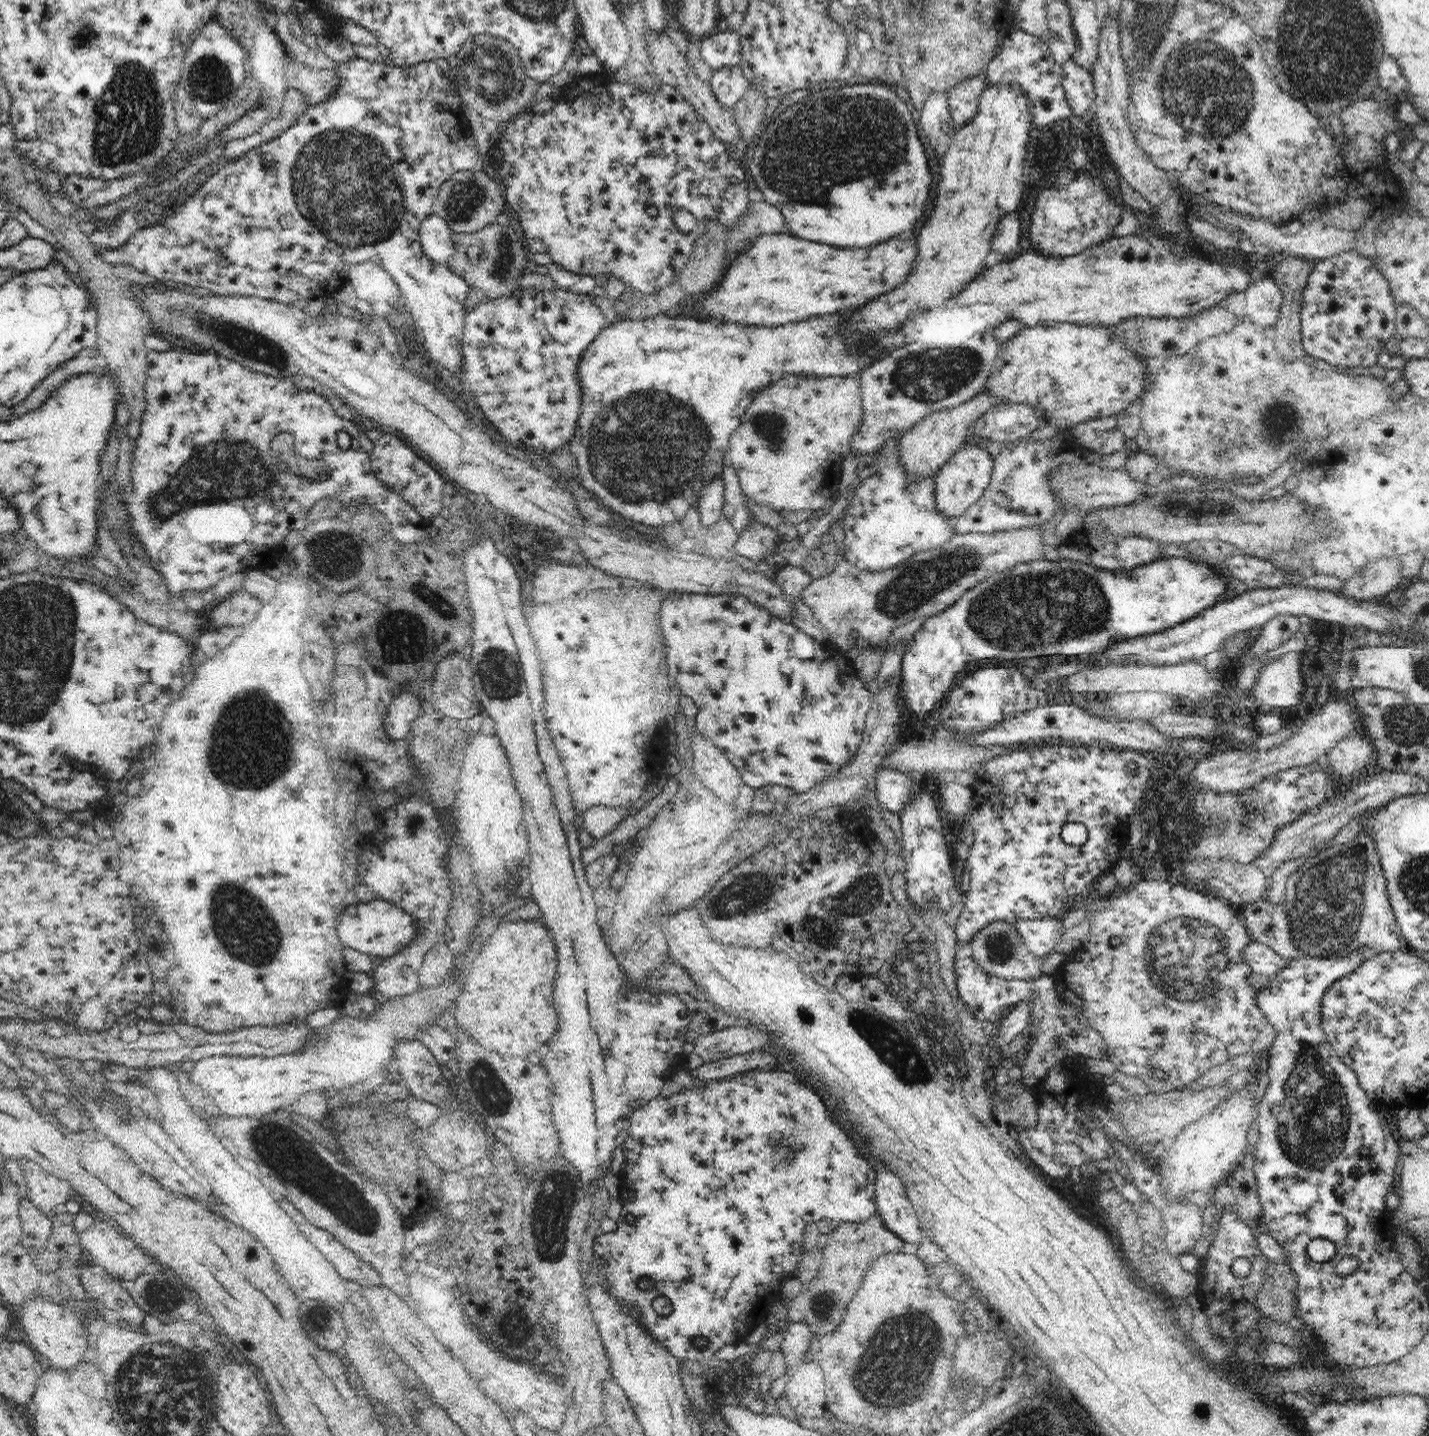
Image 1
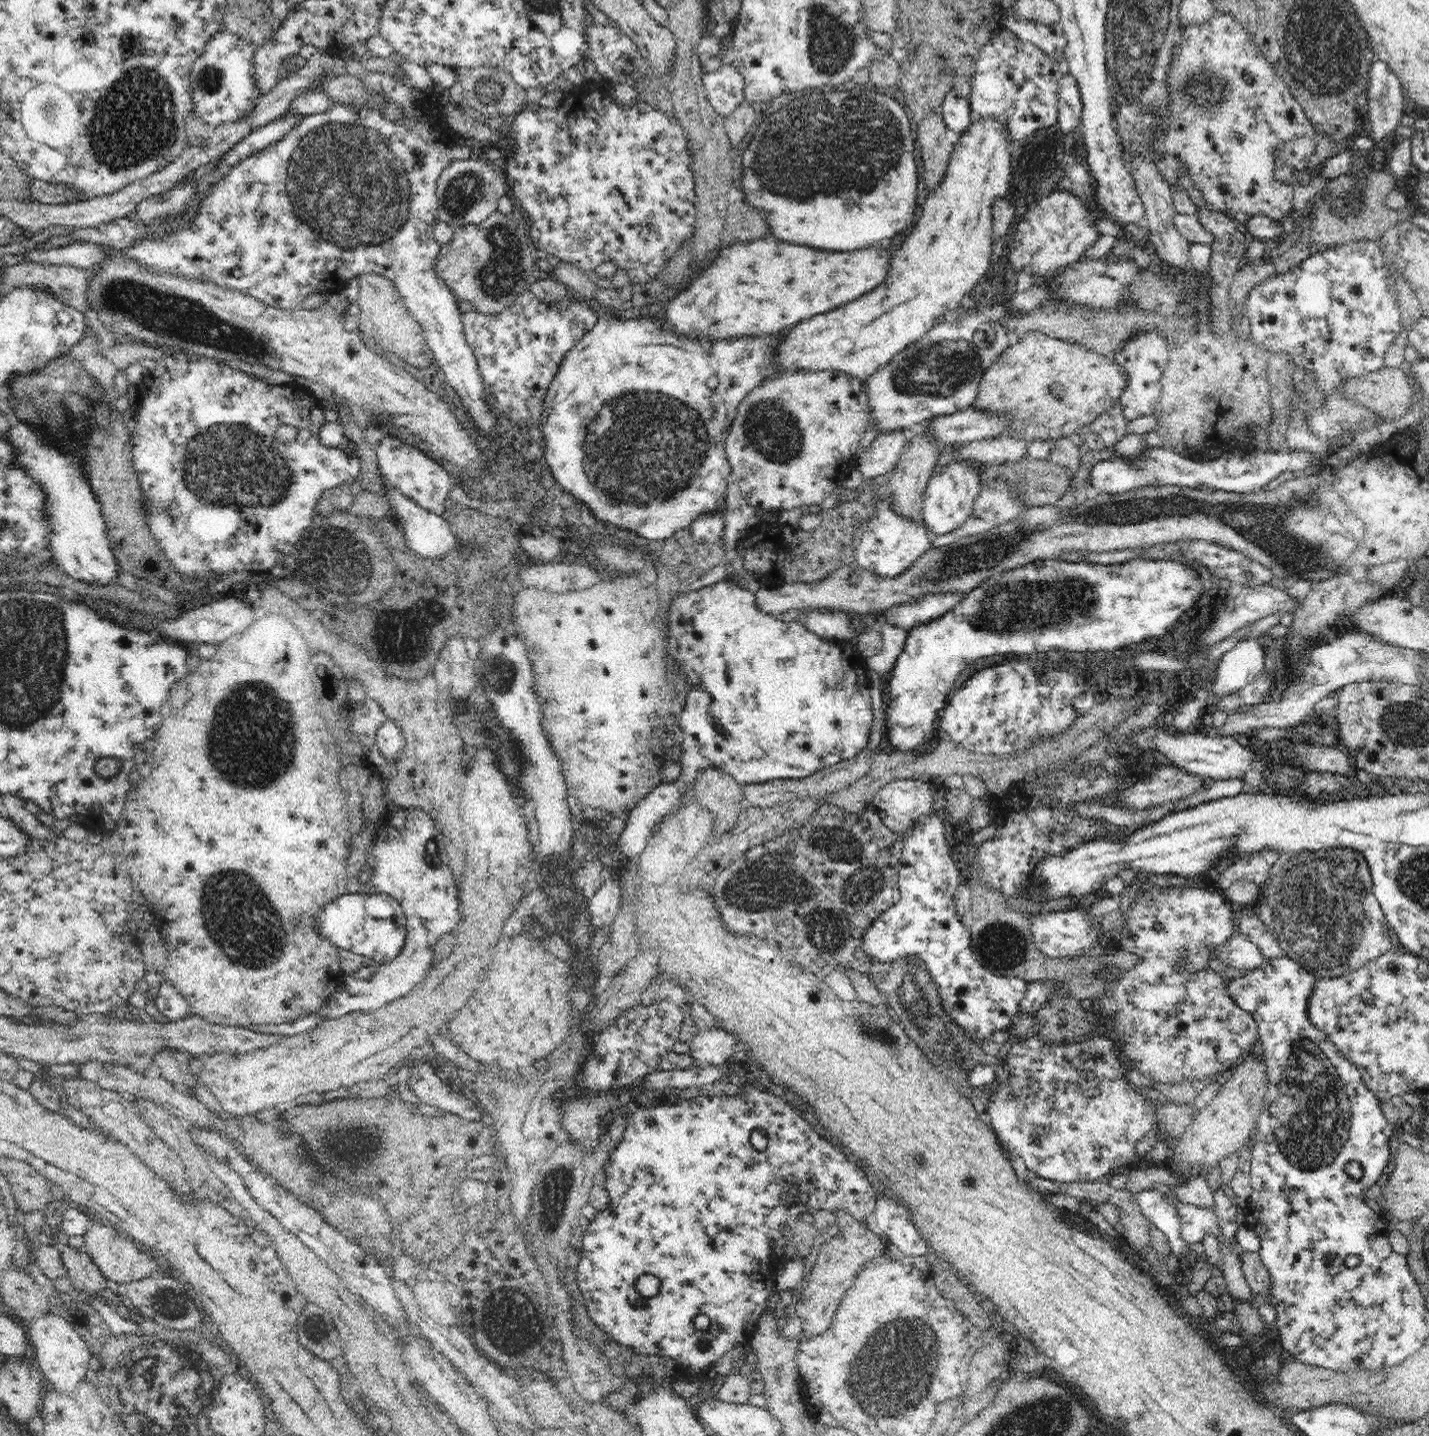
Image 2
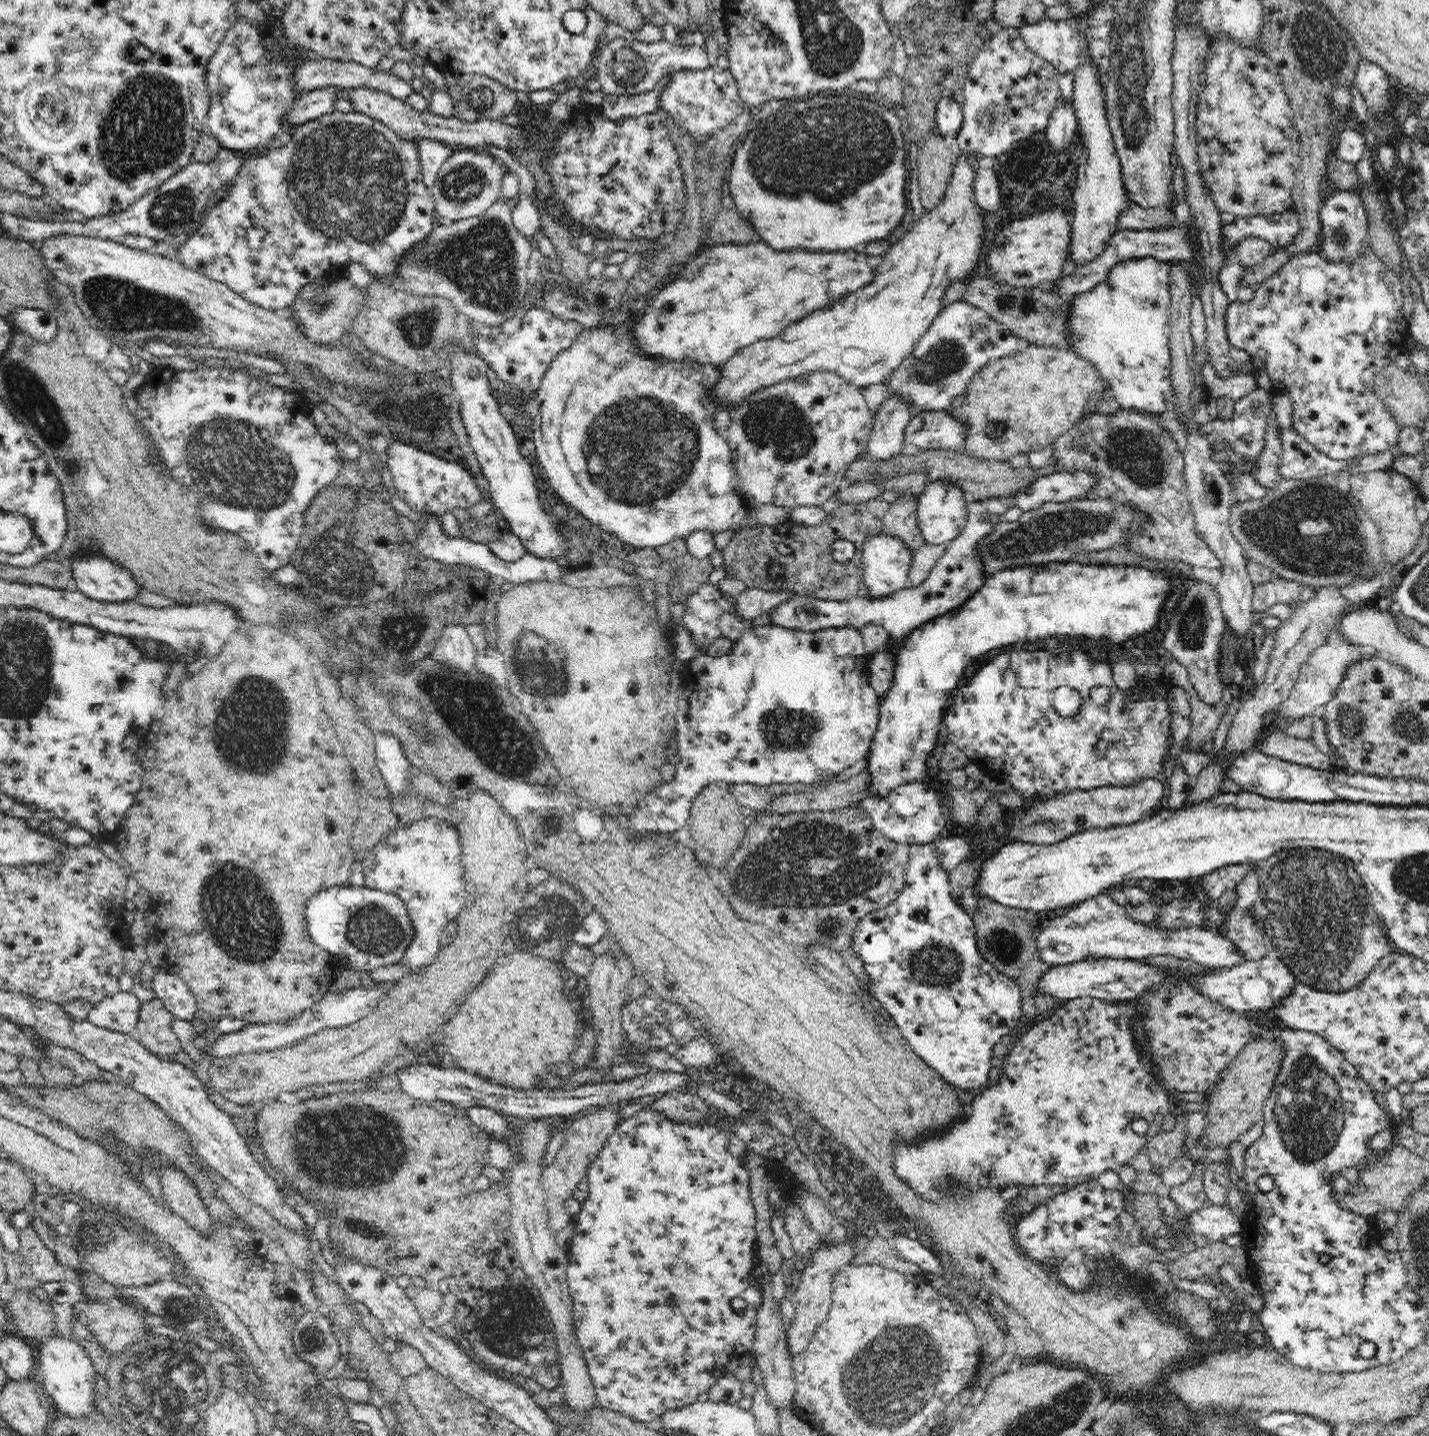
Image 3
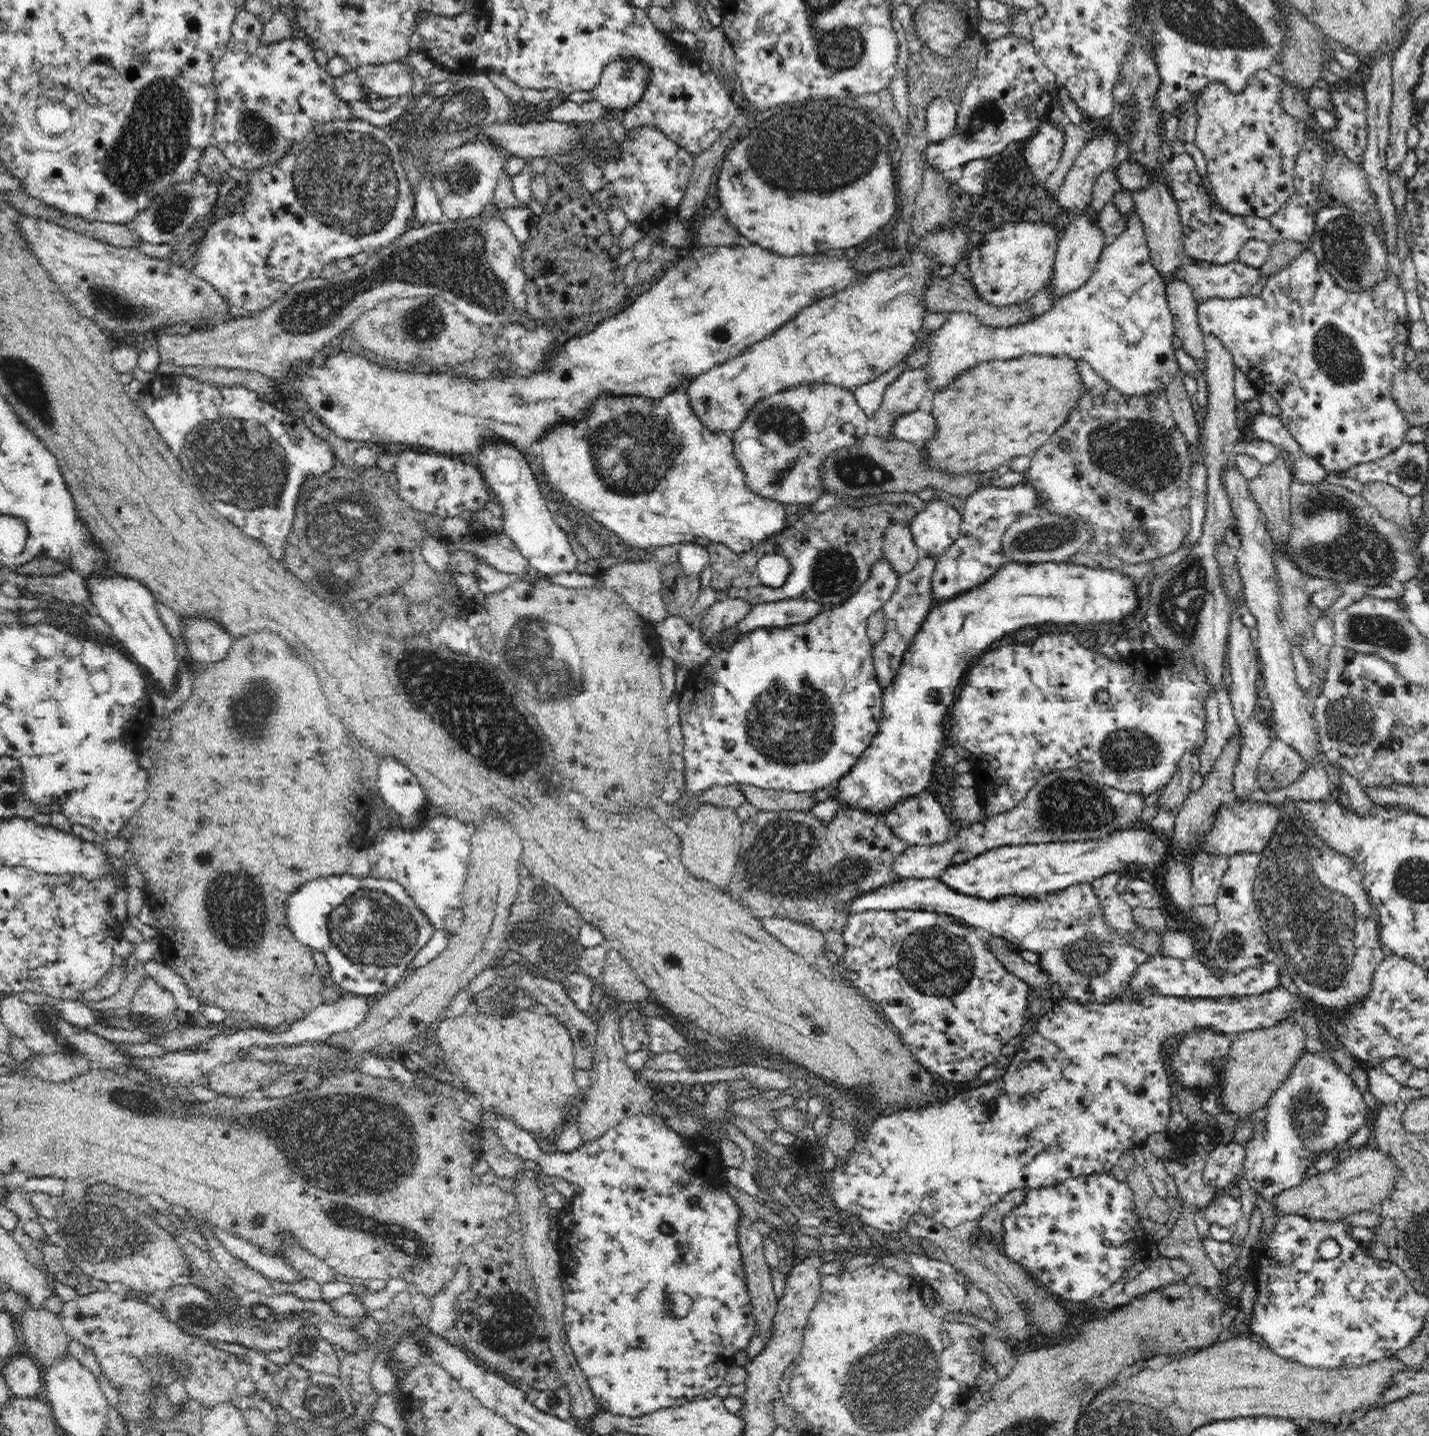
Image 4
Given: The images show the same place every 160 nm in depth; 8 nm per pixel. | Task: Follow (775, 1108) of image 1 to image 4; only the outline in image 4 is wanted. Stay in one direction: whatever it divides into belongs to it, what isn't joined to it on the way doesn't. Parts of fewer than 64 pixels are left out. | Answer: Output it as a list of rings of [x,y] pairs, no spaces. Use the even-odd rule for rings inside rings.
[[[640,1112],[638,1114],[624,1118],[624,1120],[620,1121],[615,1127],[612,1127],[612,1130],[610,1130],[608,1134],[604,1134],[600,1140],[592,1142],[590,1146],[584,1146],[584,1148],[579,1148],[574,1151],[570,1151],[569,1153],[544,1153],[541,1150],[538,1152],[538,1154],[534,1154],[534,1161],[539,1163],[540,1170],[546,1176],[564,1178],[564,1180],[571,1182],[573,1185],[578,1184],[578,1186],[580,1186],[580,1193],[578,1196],[568,1200],[566,1208],[561,1212],[561,1217],[558,1220],[558,1227],[556,1228],[556,1230],[559,1232],[558,1248],[562,1259],[562,1285],[566,1303],[566,1308],[564,1311],[564,1322],[566,1322],[566,1334],[569,1345],[575,1352],[579,1365],[584,1371],[589,1385],[591,1386],[592,1392],[597,1398],[597,1403],[599,1404],[602,1411],[612,1413],[613,1415],[625,1415],[626,1417],[632,1418],[641,1417],[642,1415],[652,1414],[653,1412],[656,1412],[660,1409],[684,1406],[685,1404],[696,1400],[696,1396],[704,1396],[706,1395],[706,1392],[710,1393],[712,1388],[718,1388],[718,1386],[723,1384],[722,1380],[725,1380],[725,1376],[722,1376],[722,1372],[724,1372],[728,1366],[732,1366],[732,1364],[728,1364],[728,1362],[732,1362],[732,1358],[734,1358],[738,1352],[742,1352],[742,1350],[746,1350],[748,1348],[752,1337],[757,1334],[757,1324],[755,1321],[755,1316],[753,1315],[753,1306],[751,1303],[751,1298],[749,1297],[746,1271],[744,1268],[743,1256],[739,1245],[739,1226],[742,1225],[742,1222],[744,1222],[744,1215],[740,1210],[740,1204],[738,1204],[738,1202],[736,1202],[736,1200],[734,1200],[734,1198],[732,1198],[732,1196],[730,1196],[726,1190],[712,1189],[712,1187],[710,1187],[715,1182],[728,1183],[716,1175],[716,1172],[725,1167],[721,1162],[721,1154],[719,1154],[717,1144],[711,1143],[704,1137],[684,1138],[680,1136],[680,1134],[676,1133],[676,1131],[674,1131],[661,1116]],[[674,1292],[684,1292],[684,1294],[688,1294],[688,1296],[690,1296],[690,1300],[692,1300],[692,1304],[690,1304],[690,1308],[692,1308],[692,1310],[690,1310],[690,1312],[688,1312],[684,1318],[678,1318],[678,1316],[674,1316],[674,1314],[672,1314],[672,1310],[670,1310],[668,1296],[672,1296]],[[714,1364],[718,1364],[718,1370],[720,1370],[718,1384],[700,1384],[700,1382],[704,1382],[704,1380],[710,1376],[710,1372],[718,1372],[718,1370],[714,1370],[714,1368],[716,1368]]]

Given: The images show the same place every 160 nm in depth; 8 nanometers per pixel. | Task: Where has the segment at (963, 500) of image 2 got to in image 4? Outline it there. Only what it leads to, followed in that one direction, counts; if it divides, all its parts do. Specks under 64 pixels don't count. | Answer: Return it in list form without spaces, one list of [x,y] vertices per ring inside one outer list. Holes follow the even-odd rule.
[[[936,497],[925,502],[922,511],[912,519],[912,535],[926,553],[938,556],[958,538],[962,522],[962,512],[954,508],[952,499]]]

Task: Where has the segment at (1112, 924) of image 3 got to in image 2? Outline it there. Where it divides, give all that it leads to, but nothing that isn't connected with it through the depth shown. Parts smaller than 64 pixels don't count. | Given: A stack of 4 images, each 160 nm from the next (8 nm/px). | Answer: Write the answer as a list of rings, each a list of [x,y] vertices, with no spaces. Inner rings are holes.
[[[1084,904],[1078,909],[1071,911],[1046,912],[1036,915],[1031,920],[1032,926],[1028,927],[1034,939],[1034,947],[1043,954],[1045,958],[1073,958],[1081,955],[1083,949],[1088,949],[1096,943],[1097,931],[1092,926],[1091,920],[1087,916]],[[1238,934],[1230,939],[1218,955],[1225,960],[1229,966],[1242,969],[1246,972],[1258,970],[1266,963],[1270,962],[1269,956],[1266,956],[1259,946],[1256,946],[1251,940]]]

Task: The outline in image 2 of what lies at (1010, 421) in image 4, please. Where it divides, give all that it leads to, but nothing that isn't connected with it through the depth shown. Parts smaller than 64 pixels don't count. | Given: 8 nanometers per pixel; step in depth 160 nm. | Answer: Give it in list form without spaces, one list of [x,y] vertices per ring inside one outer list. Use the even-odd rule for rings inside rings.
[[[1028,330],[1019,335],[1014,345],[1008,345],[989,366],[980,383],[979,393],[973,402],[975,410],[1007,410],[1013,416],[1009,436],[1023,437],[1029,442],[1035,438],[1058,440],[1070,436],[1072,430],[1098,418],[1108,408],[1118,406],[1123,392],[1128,388],[1130,375],[1114,356],[1100,354],[1085,344],[1068,342],[1045,332]]]

